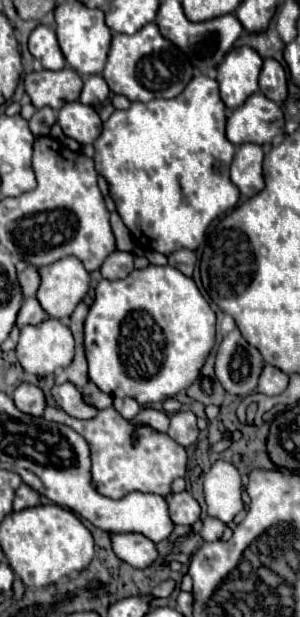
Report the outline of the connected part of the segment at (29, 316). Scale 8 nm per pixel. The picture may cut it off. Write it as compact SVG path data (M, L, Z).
M32 297L32 299L26 299L22 309L20 309L20 315L18 315L18 327L26 325L26 323L32 323L32 325L38 325L42 321L50 319L50 315L40 307L38 299Z

